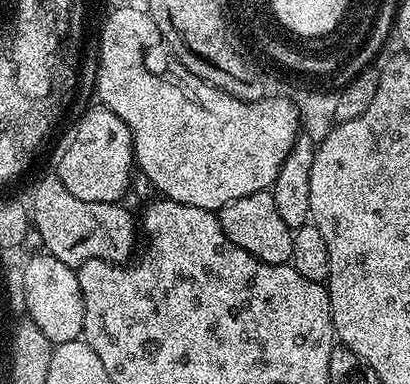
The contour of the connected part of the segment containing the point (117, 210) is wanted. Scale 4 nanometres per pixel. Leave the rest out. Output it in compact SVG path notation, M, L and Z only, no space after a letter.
M49 172L46 178L39 179L33 190L31 226L38 229L43 236L44 249L48 253L54 254L59 260L63 260L63 264L74 268L87 260L128 263L139 246L139 222L135 214L133 218L125 204L79 200L79 196L71 196L71 192L63 188L53 172Z

